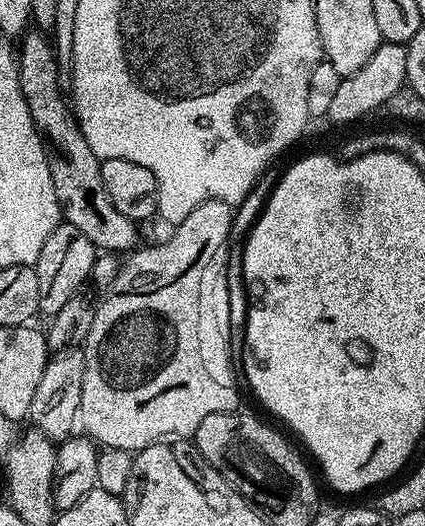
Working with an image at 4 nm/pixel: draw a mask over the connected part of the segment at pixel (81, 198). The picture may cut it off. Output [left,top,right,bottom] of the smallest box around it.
[16,29,138,253]

